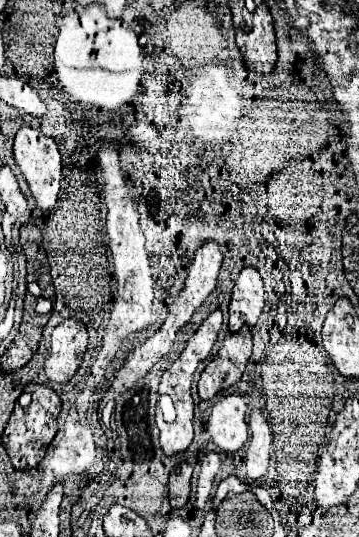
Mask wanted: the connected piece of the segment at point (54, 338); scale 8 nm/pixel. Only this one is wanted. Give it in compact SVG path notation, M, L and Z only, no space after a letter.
M73 318L61 322L51 334L49 356L45 358L45 372L49 380L67 382L77 370L77 356L83 358L87 348L87 328Z

